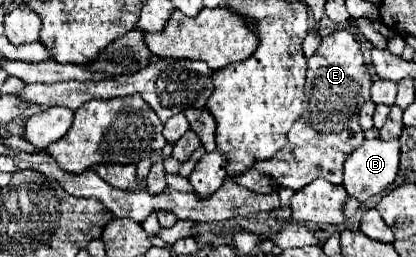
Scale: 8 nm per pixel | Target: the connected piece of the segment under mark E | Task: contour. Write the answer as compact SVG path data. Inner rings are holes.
M335 31L323 37L317 53L307 59L303 115L287 133L287 145L271 159L253 163L253 169L269 175L277 187L289 187L293 191L303 189L319 177L341 185L345 159L365 141L359 125L359 107L369 99L369 89L371 75L357 37L351 31Z

